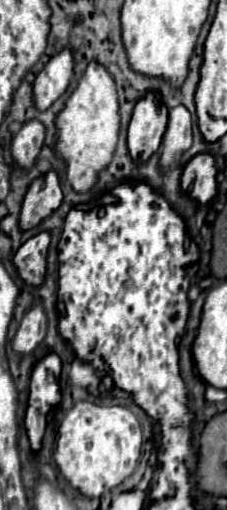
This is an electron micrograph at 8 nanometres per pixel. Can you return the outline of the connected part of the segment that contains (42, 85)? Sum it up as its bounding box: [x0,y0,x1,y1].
[33,48,73,110]

